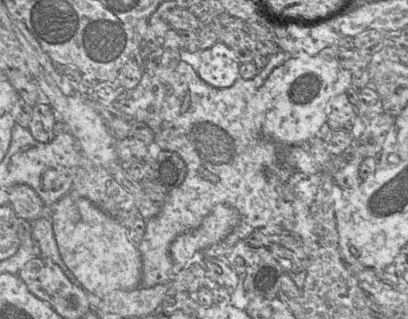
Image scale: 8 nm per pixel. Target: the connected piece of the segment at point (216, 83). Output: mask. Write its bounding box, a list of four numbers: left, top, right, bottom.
[199,41,240,89]

